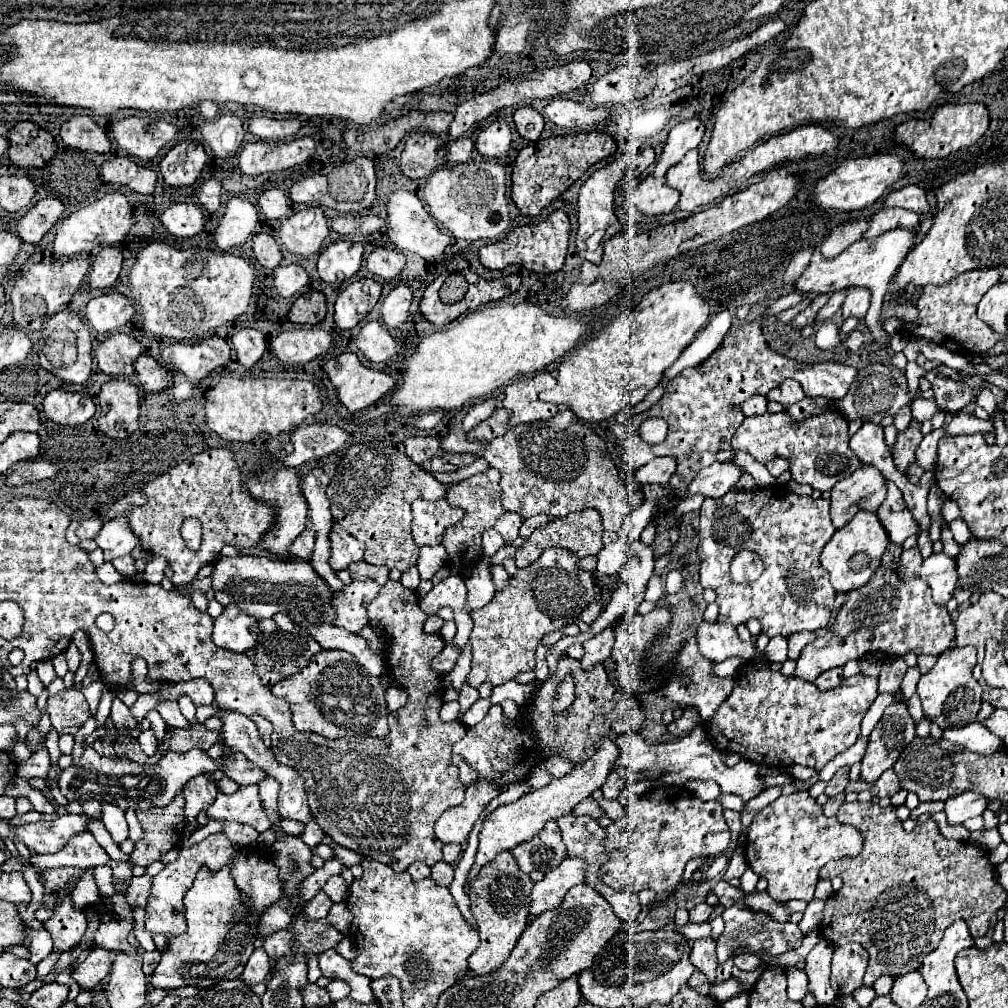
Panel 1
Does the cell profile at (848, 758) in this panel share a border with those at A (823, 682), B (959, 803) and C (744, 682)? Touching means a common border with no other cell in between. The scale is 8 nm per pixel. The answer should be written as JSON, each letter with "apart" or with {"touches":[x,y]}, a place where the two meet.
{"A":"apart","B":"apart","C":{"touches":[839,753]}}

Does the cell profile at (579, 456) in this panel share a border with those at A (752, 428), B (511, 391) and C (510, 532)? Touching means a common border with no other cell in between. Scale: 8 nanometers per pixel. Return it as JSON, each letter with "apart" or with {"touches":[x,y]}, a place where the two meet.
{"A":"apart","B":{"touches":[536,421]},"C":{"touches":[517,514]}}

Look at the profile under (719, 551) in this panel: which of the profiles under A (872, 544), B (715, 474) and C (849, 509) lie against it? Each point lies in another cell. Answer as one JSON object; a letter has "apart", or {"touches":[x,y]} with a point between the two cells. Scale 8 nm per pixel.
{"A":{"touches":[821,563]},"B":{"touches":[720,496]},"C":{"touches":[830,515]}}

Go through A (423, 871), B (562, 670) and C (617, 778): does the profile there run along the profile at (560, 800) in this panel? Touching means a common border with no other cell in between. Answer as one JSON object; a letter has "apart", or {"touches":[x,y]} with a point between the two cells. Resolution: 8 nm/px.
{"A":"apart","B":{"touches":[599,744]},"C":{"touches":[607,777]}}

